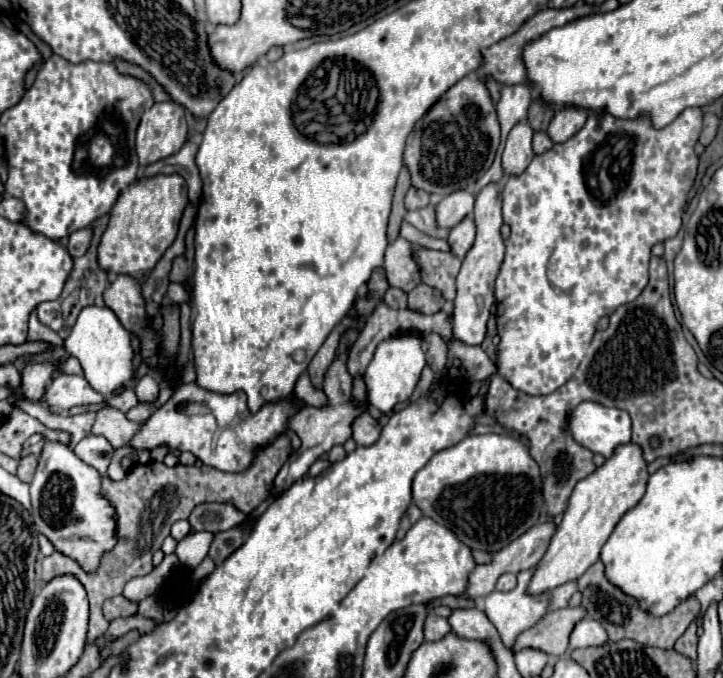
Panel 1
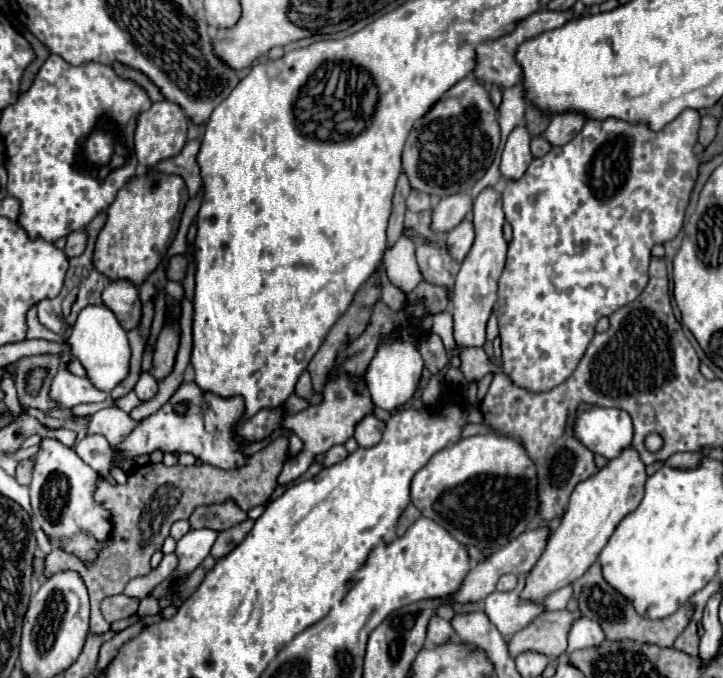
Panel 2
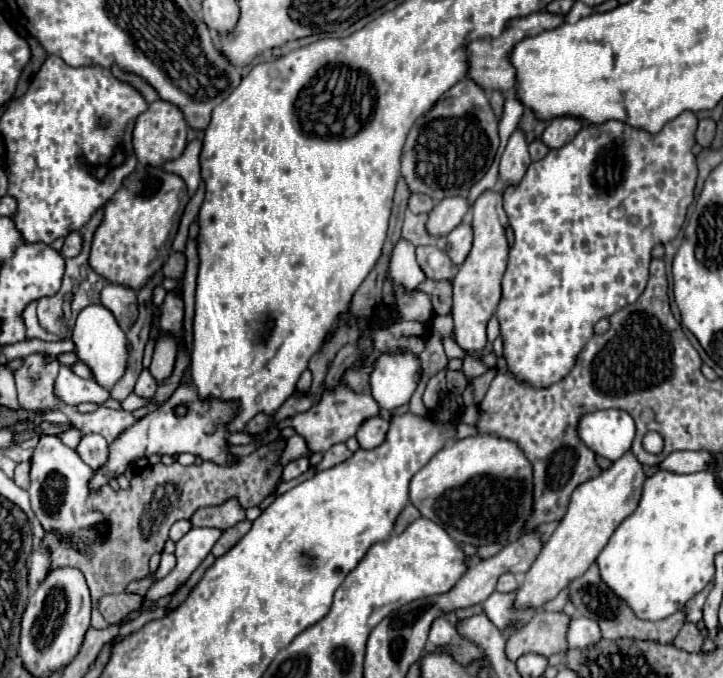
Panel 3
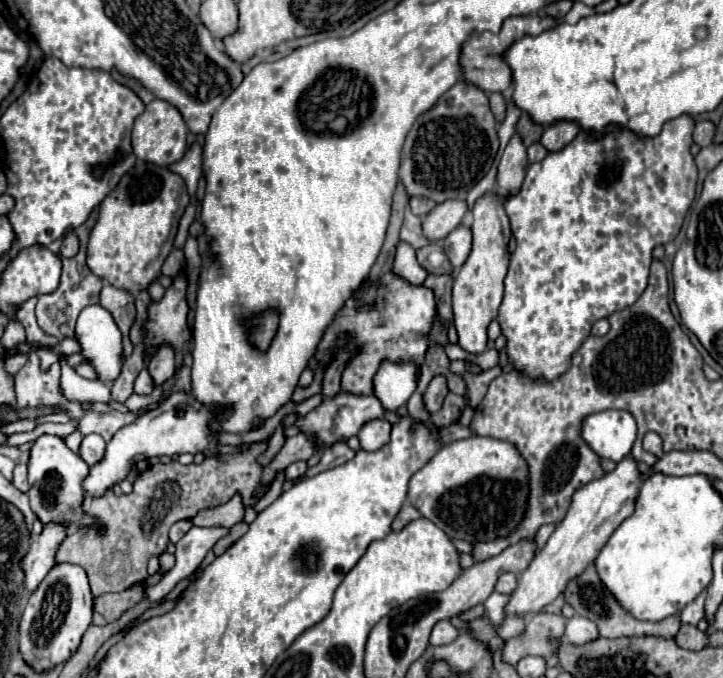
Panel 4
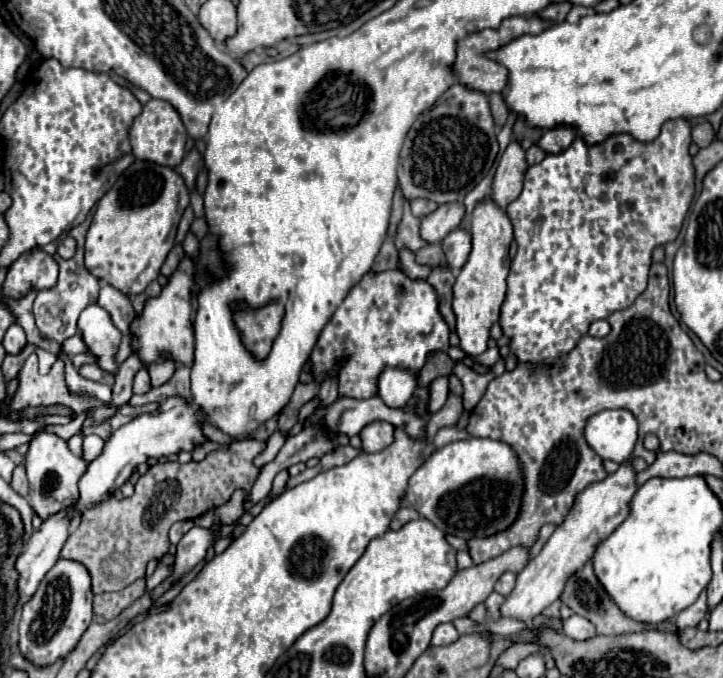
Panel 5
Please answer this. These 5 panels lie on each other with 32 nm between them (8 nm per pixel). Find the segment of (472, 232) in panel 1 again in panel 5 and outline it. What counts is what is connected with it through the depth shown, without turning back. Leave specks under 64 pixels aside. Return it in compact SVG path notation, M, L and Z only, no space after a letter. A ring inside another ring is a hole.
M456 228L442 240L442 250L446 254L446 264L452 268L452 272L458 272L470 254L470 232L466 228Z

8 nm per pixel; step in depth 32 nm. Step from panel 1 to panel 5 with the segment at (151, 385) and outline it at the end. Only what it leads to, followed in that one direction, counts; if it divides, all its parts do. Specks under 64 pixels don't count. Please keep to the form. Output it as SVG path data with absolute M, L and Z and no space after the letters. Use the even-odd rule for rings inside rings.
M140 368L134 376L134 394L144 394L150 390L150 376L146 368Z

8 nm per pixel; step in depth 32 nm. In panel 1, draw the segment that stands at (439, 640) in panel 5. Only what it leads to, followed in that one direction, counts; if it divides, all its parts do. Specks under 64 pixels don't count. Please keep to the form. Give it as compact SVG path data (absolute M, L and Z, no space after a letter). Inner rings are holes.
M430 614L428 620L426 620L426 626L424 626L424 634L426 634L426 640L428 642L436 642L436 640L442 640L446 634L450 634L452 628L448 624L446 618L440 618L436 614Z

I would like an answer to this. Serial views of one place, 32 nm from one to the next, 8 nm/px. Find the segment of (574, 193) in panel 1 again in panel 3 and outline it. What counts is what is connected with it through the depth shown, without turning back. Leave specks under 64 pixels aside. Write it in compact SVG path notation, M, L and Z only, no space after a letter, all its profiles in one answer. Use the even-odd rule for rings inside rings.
M682 112L678 118L668 122L668 128L664 128L664 132L660 132L660 134L648 134L642 130L634 130L634 128L614 122L614 120L602 124L602 126L584 126L576 134L576 138L572 142L568 142L564 148L550 150L548 156L544 156L538 162L532 162L526 170L526 176L522 178L522 182L516 188L506 188L504 210L508 214L510 226L514 230L514 246L510 250L508 268L506 268L506 274L502 280L502 300L498 304L496 318L500 322L500 332L504 338L504 356L506 356L508 368L518 380L528 382L538 388L562 380L570 372L570 368L574 366L578 352L592 338L594 324L600 318L606 318L606 316L622 310L624 306L634 304L638 300L638 296L644 292L644 288L648 284L648 266L652 260L652 256L650 256L652 248L656 244L666 244L678 236L678 232L684 224L684 218L686 218L686 210L694 200L694 186L696 186L698 170L696 170L696 156L692 154L692 146L694 146L696 126L698 126L698 118L692 112Z

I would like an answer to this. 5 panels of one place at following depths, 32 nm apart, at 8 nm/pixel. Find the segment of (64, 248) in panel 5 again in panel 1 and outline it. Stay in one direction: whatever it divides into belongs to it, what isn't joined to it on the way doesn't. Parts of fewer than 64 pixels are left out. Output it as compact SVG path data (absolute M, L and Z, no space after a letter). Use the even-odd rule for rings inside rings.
M82 228L82 230L76 230L68 236L68 254L70 256L82 256L86 250L88 250L88 244L90 244L90 238L92 238L92 230L90 228Z

